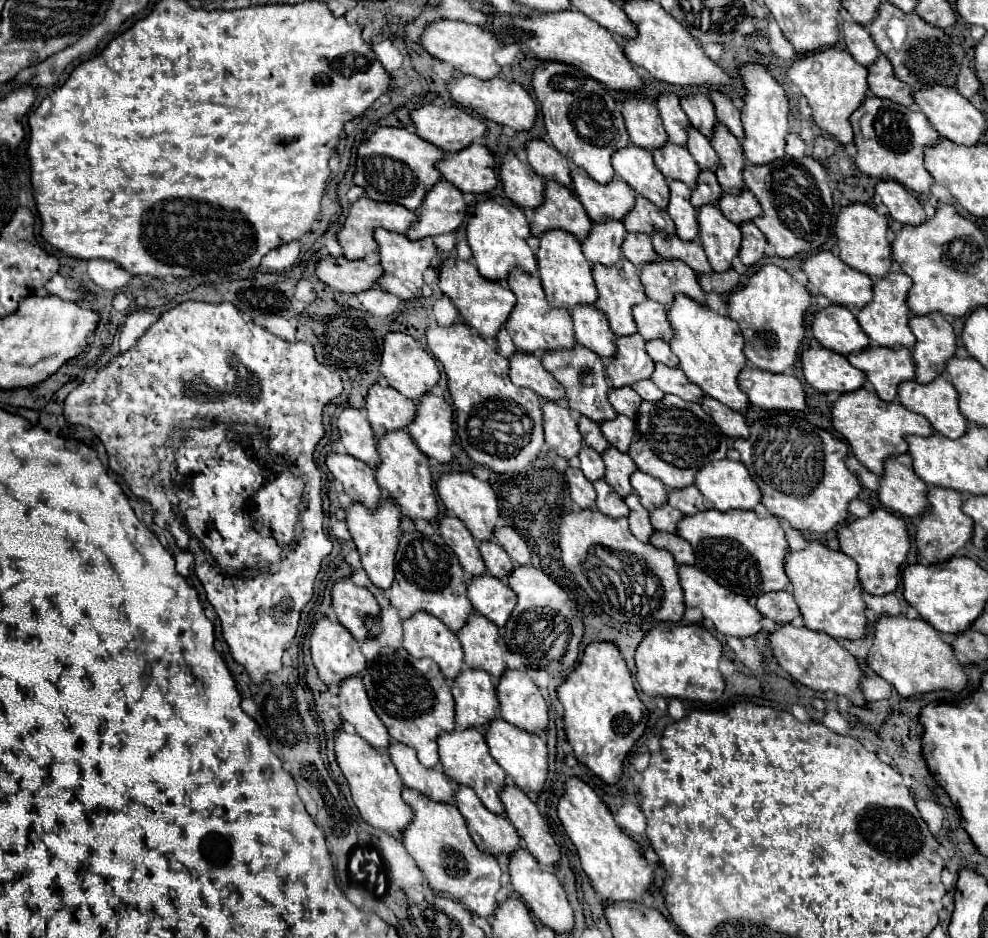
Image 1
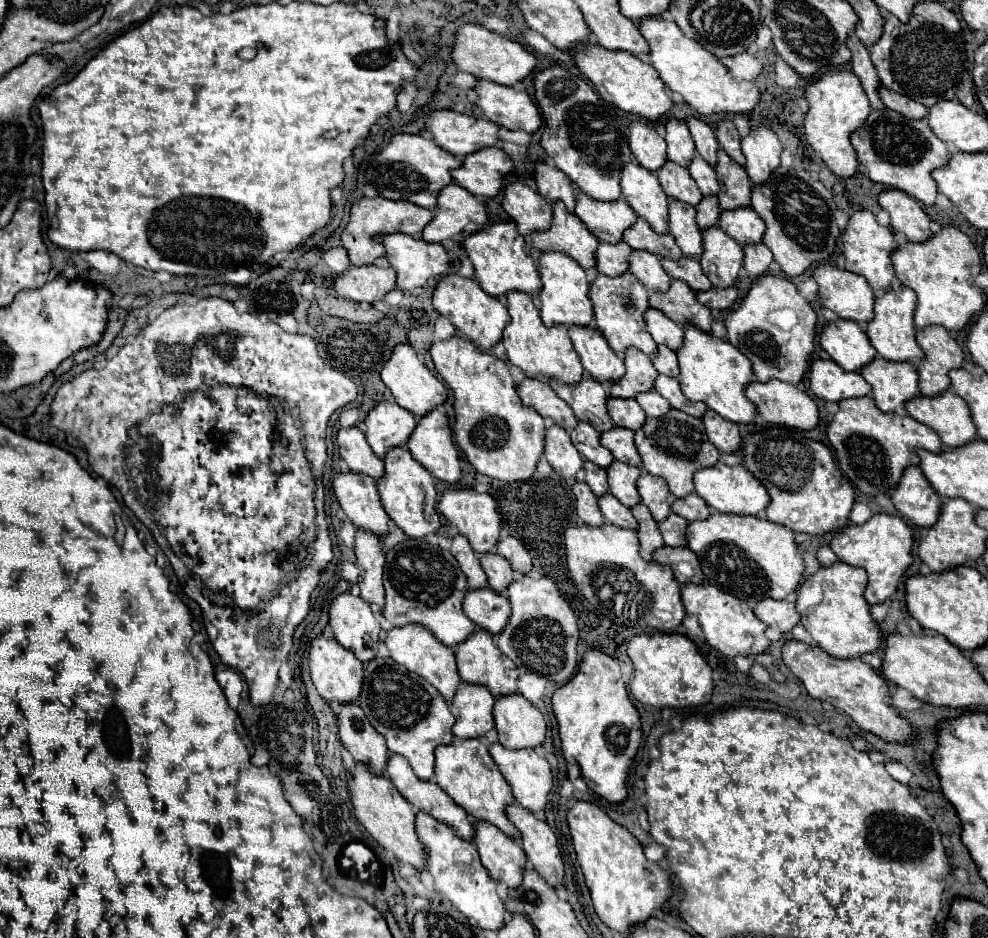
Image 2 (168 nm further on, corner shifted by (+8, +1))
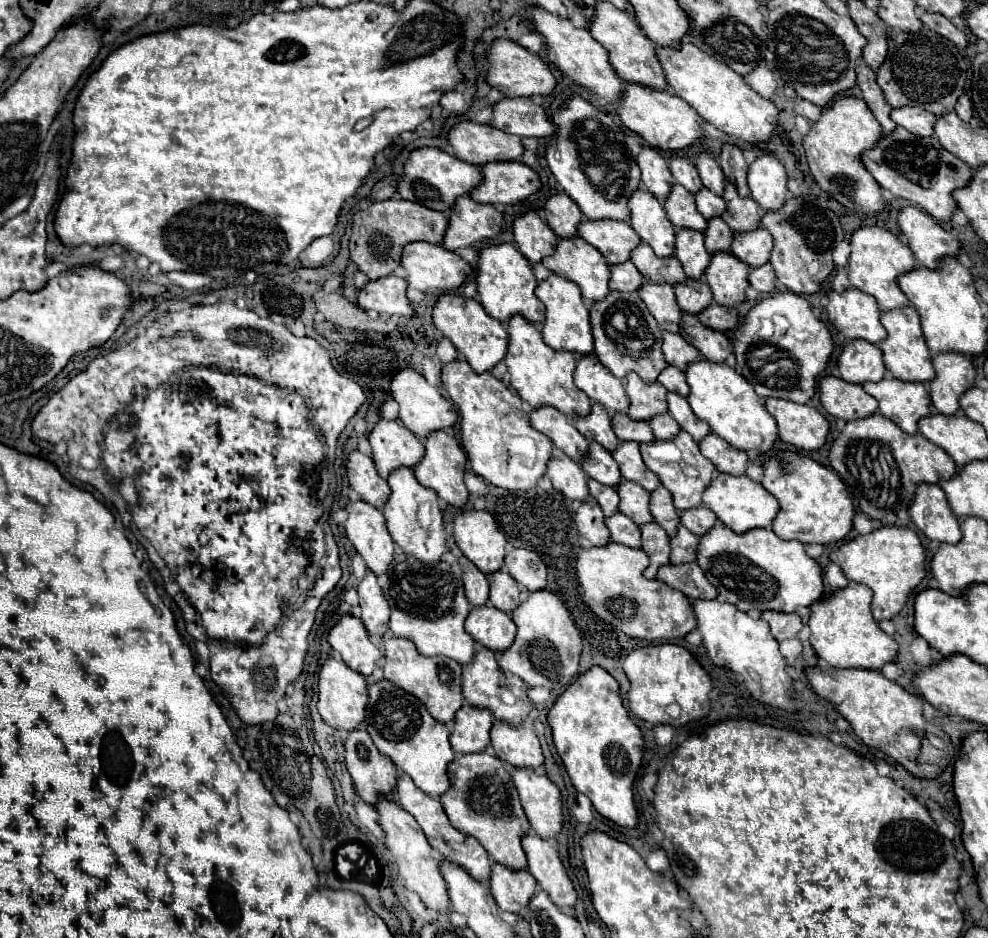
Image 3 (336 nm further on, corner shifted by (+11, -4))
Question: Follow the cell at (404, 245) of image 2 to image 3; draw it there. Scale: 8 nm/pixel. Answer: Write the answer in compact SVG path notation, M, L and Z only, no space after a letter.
M408 243L404 247L402 267L408 273L408 285L414 287L414 289L426 291L426 293L454 291L472 273L472 267L460 255L456 255L454 251L444 249L442 245L434 245L434 243Z

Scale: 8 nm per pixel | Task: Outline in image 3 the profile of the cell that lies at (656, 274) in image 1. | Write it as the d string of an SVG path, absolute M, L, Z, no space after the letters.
M684 313L680 333L682 333L682 337L684 337L688 343L692 343L708 361L724 363L724 361L728 359L728 355L732 355L730 341L728 341L722 333L704 327L704 325L698 321L698 317L688 317L688 313Z

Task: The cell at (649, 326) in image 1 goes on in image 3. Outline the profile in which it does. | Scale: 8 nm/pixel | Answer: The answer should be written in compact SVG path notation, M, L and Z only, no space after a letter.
M664 331L662 337L664 337L662 351L664 351L664 357L666 357L668 365L674 365L680 371L684 371L690 361L698 361L698 357L702 357L698 353L698 349L694 349L682 335Z

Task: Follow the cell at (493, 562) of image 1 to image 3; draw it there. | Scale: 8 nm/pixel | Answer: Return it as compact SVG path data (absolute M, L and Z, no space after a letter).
M504 569L496 571L494 575L488 575L488 581L490 581L490 603L496 609L512 615L512 611L522 603L518 583Z

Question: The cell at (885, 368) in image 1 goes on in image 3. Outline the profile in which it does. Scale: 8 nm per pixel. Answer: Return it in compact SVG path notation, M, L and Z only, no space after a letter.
M888 375L878 383L866 383L864 391L878 401L880 413L908 435L916 435L918 421L932 413L930 393L924 383L906 383Z

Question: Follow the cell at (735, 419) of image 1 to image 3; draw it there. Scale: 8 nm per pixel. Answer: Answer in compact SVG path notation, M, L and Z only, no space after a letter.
M710 433L700 443L700 449L702 449L702 455L708 457L720 473L728 473L728 475L744 475L746 473L748 455L744 451L740 451L740 449L730 447L718 435Z

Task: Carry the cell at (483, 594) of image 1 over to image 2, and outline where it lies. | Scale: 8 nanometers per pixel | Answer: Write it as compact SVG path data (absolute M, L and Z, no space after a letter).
M477 588L465 594L465 614L483 630L499 634L511 614L511 604L507 596L493 592L491 588Z

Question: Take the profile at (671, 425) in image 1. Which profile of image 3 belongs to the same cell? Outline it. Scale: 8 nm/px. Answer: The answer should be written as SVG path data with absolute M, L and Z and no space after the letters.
M682 431L678 437L670 441L642 443L640 451L642 451L642 459L646 467L654 471L660 477L662 485L672 493L674 505L678 511L686 511L686 509L694 509L702 505L702 493L710 485L716 469L706 457L702 457L698 445L692 441L692 437L686 431Z

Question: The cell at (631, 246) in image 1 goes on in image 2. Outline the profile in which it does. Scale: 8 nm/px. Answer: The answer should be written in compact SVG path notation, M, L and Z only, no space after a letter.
M631 250L629 258L629 272L635 274L641 284L647 290L667 290L671 284L671 278L667 272L661 268L661 262L657 256L651 252L641 252L641 250Z

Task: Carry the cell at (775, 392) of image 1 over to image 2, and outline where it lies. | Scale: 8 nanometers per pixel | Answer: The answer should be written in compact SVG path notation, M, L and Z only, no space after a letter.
M779 380L751 382L745 388L745 396L757 406L757 412L765 422L799 430L811 430L819 422L817 404L793 384Z

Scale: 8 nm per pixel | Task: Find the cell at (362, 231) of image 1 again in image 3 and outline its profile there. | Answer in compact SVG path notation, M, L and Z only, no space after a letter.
M388 199L372 203L366 211L358 211L352 219L352 237L350 237L350 259L366 273L372 281L392 275L400 267L402 249L414 241L442 243L448 229L448 217L440 211L426 209L416 201L406 199Z

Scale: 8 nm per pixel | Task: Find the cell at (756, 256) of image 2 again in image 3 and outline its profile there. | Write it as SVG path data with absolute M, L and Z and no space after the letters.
M770 263L762 265L762 267L756 267L756 269L750 269L750 285L758 291L758 293L772 293L776 291L776 285L774 285L774 269Z

